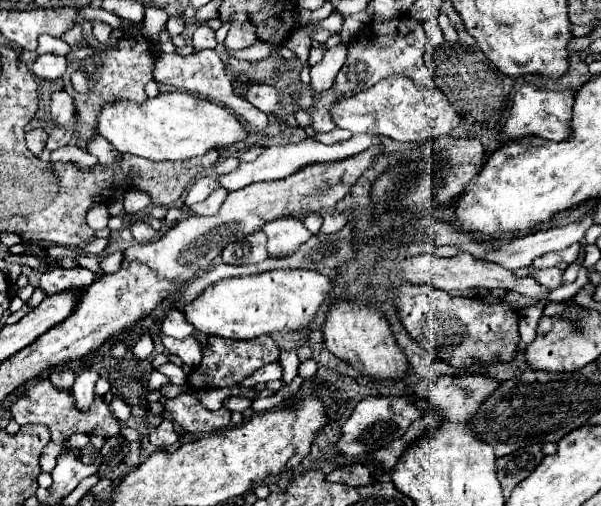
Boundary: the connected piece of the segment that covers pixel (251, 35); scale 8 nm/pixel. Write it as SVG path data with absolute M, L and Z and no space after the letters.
M232 21L230 25L230 31L226 35L226 41L224 41L224 47L226 51L236 51L236 49L246 49L250 45L256 43L256 29L250 21Z

